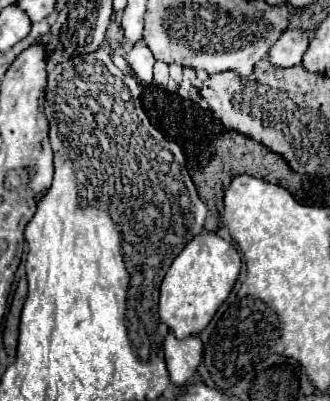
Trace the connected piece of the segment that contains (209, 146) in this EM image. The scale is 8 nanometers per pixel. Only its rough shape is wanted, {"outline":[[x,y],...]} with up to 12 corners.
{"outline":[[156,84],[142,108],[186,156],[220,228],[232,178],[250,176],[292,194],[302,178],[282,156]]}

